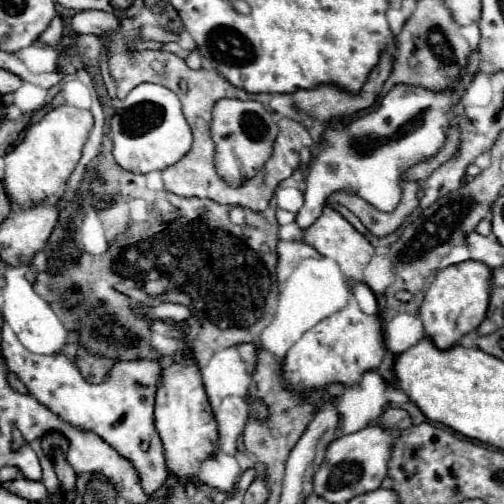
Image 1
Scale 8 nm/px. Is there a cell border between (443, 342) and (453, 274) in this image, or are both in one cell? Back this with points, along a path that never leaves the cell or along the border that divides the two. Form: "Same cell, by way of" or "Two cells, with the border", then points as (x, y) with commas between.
Same cell, by way of (442, 322)

